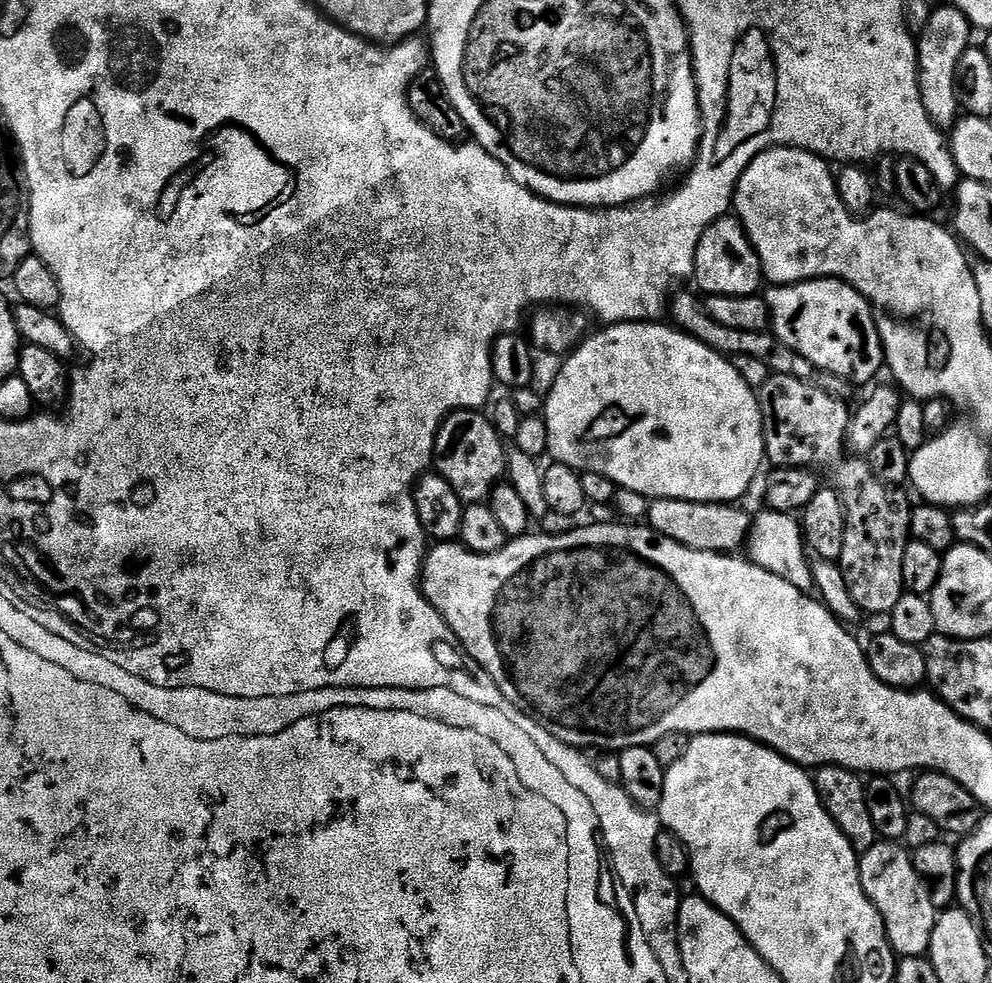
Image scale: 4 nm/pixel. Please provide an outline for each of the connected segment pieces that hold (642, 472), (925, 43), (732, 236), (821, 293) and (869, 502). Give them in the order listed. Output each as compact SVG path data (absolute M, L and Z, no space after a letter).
M637 322L635 324L614 324L601 327L597 336L589 335L567 357L568 360L560 368L552 389L546 392L542 418L546 422L546 430L550 434L547 455L555 463L565 464L583 474L593 472L610 478L617 489L637 491L649 498L657 500L689 500L699 504L732 504L748 492L748 487L756 480L760 472L760 463L765 463L764 427L760 413L760 397L757 389L752 388L738 374L735 363L721 352L714 351L700 340L695 340L687 332L677 330L664 322Z
M951 3L933 7L930 22L926 22L926 30L919 33L916 46L916 68L918 70L918 86L922 106L926 106L926 114L930 122L941 130L950 130L962 115L960 99L956 93L956 71L958 62L962 62L962 54L973 43L974 29L972 23L962 14L962 10L953 8Z
M729 214L715 220L706 234L702 234L696 251L695 280L695 287L708 296L755 296L761 291L760 259L744 233L744 225L735 215Z
M821 278L800 284L781 284L767 289L772 312L771 331L790 350L802 354L821 373L847 380L849 385L871 385L885 367L884 347L871 304L845 280Z
M848 458L836 468L834 487L840 493L840 501L844 503L846 518L846 542L842 542L842 554L838 561L842 570L842 578L846 578L846 586L850 590L850 598L858 602L861 613L872 616L887 617L898 606L898 602L906 595L903 582L903 559L912 534L913 501L903 496L899 487L883 484L868 465L867 459Z

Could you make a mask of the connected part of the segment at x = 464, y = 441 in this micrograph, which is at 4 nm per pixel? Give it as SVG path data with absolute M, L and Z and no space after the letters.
M465 410L450 413L440 423L432 459L435 471L454 486L454 494L467 506L485 503L496 485L505 479L508 453L504 437L498 434L488 416L480 410Z

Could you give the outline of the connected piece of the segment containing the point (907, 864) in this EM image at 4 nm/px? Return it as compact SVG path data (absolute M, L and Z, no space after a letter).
M900 842L876 843L860 856L860 881L866 898L870 898L886 926L888 941L897 957L927 957L938 910L927 884L914 866L912 852Z

